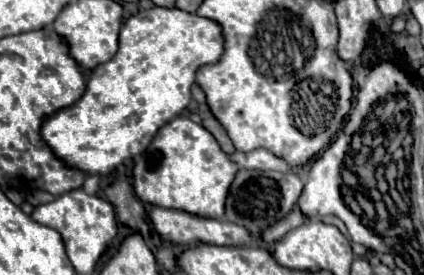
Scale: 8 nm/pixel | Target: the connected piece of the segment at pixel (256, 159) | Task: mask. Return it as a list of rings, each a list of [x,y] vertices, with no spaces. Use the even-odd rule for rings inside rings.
[[[254,149],[250,153],[236,151],[230,159],[242,169],[262,169],[262,171],[282,171],[282,173],[290,169],[290,165],[284,159],[272,155],[268,149]]]

